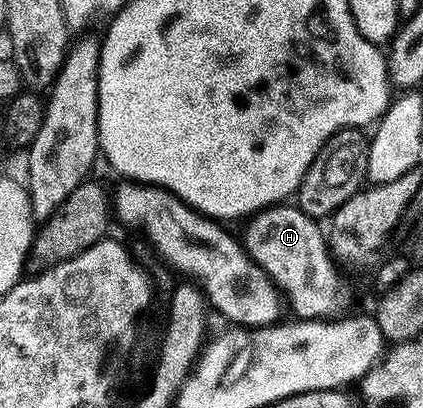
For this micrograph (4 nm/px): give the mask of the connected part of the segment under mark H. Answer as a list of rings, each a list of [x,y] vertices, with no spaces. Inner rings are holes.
[[[271,205],[257,212],[247,223],[250,224],[247,225],[246,232],[240,235],[242,246],[246,248],[251,261],[255,262],[278,287],[289,310],[291,307],[298,314],[295,316],[299,320],[320,319],[329,321],[345,316],[351,310],[349,307],[354,295],[350,292],[345,281],[342,280],[341,273],[343,274],[343,272],[331,256],[328,239],[323,228],[322,231],[318,228],[321,227],[319,220],[314,219],[311,215],[306,215],[296,205]]]

